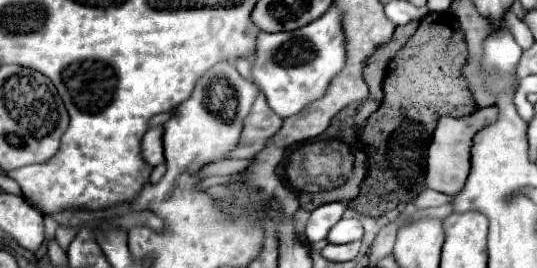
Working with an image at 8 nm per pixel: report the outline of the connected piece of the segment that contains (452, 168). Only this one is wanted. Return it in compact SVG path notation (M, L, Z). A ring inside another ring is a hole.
M486 107L480 109L478 113L470 117L442 117L438 121L436 133L432 137L432 145L428 147L428 167L426 167L426 185L434 191L446 193L446 195L456 195L462 191L468 173L470 173L470 147L472 139L478 131L484 129L484 125L492 125L498 119L498 107Z

